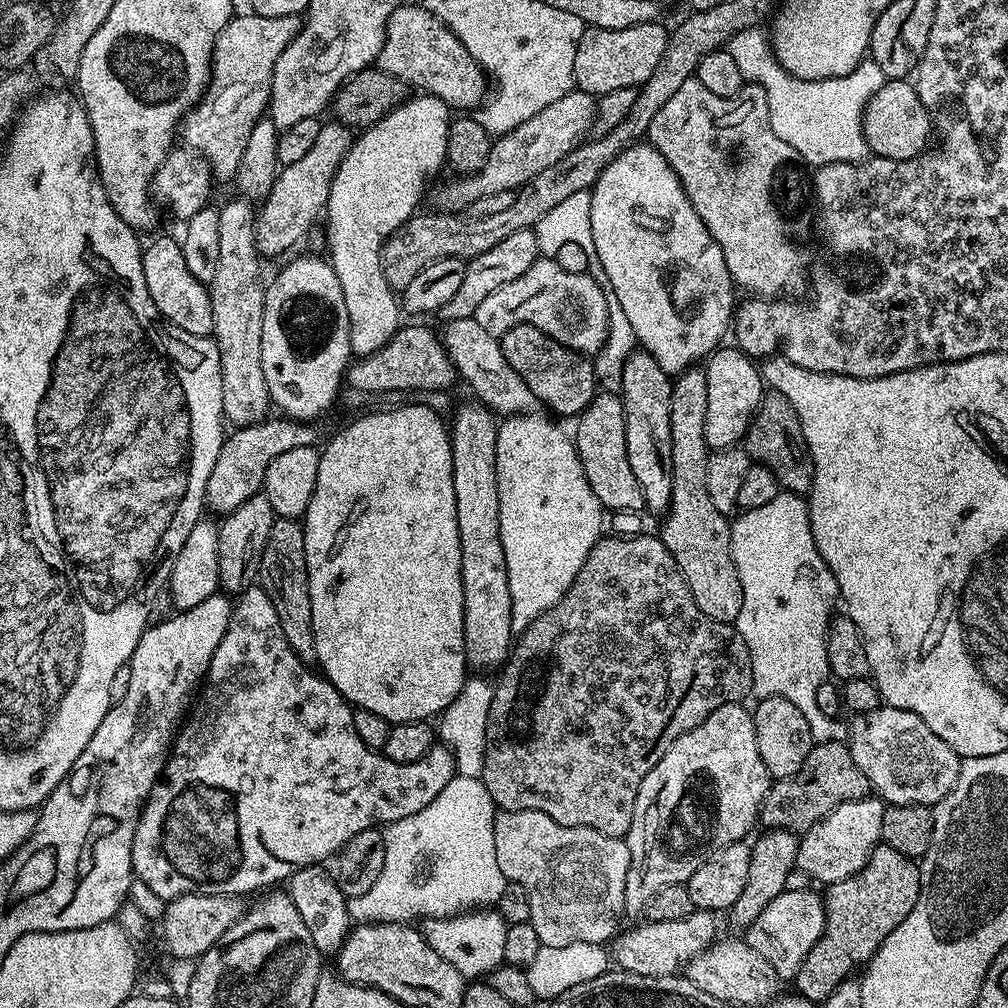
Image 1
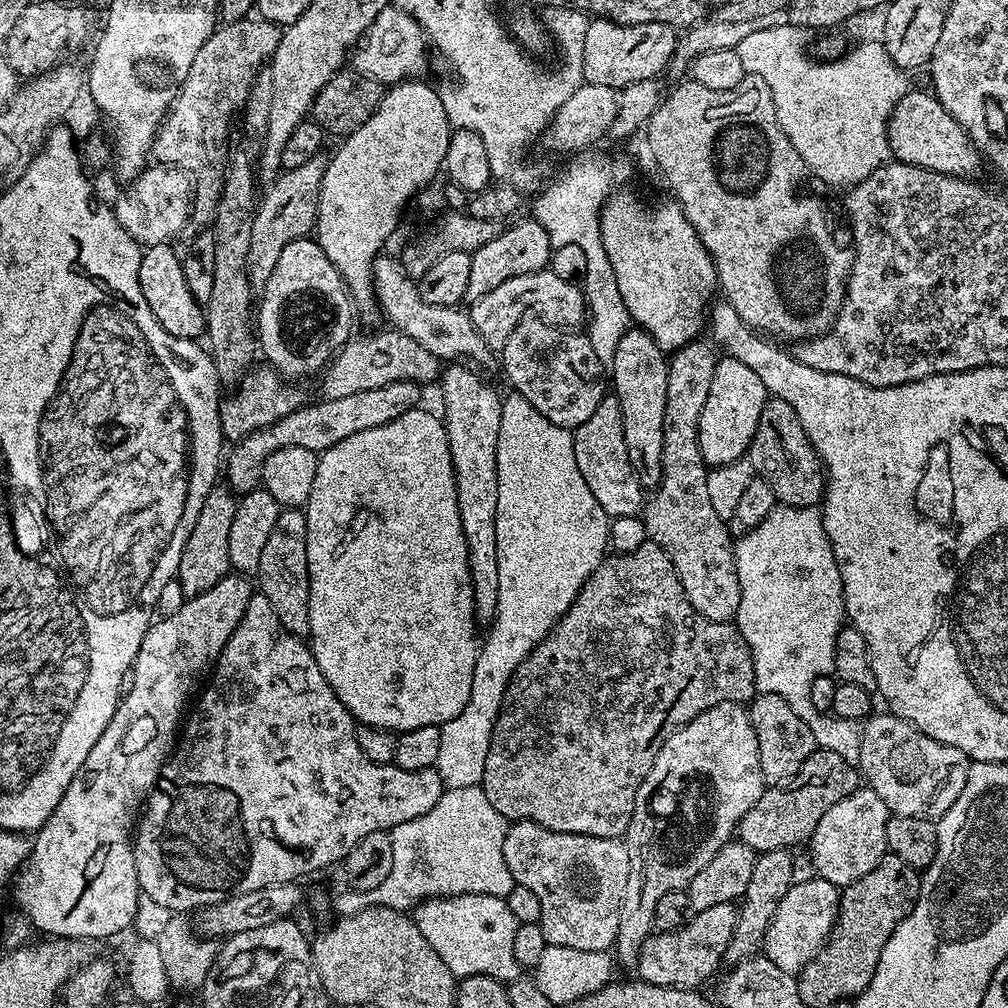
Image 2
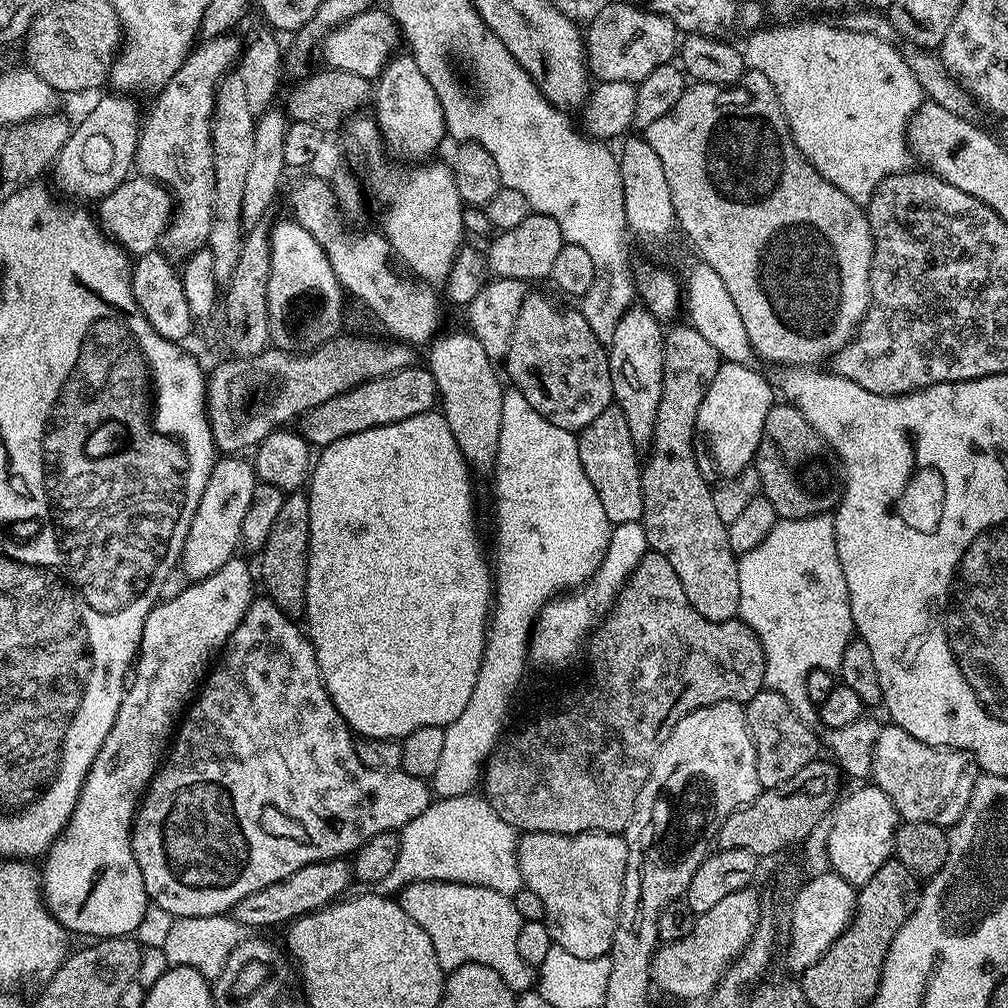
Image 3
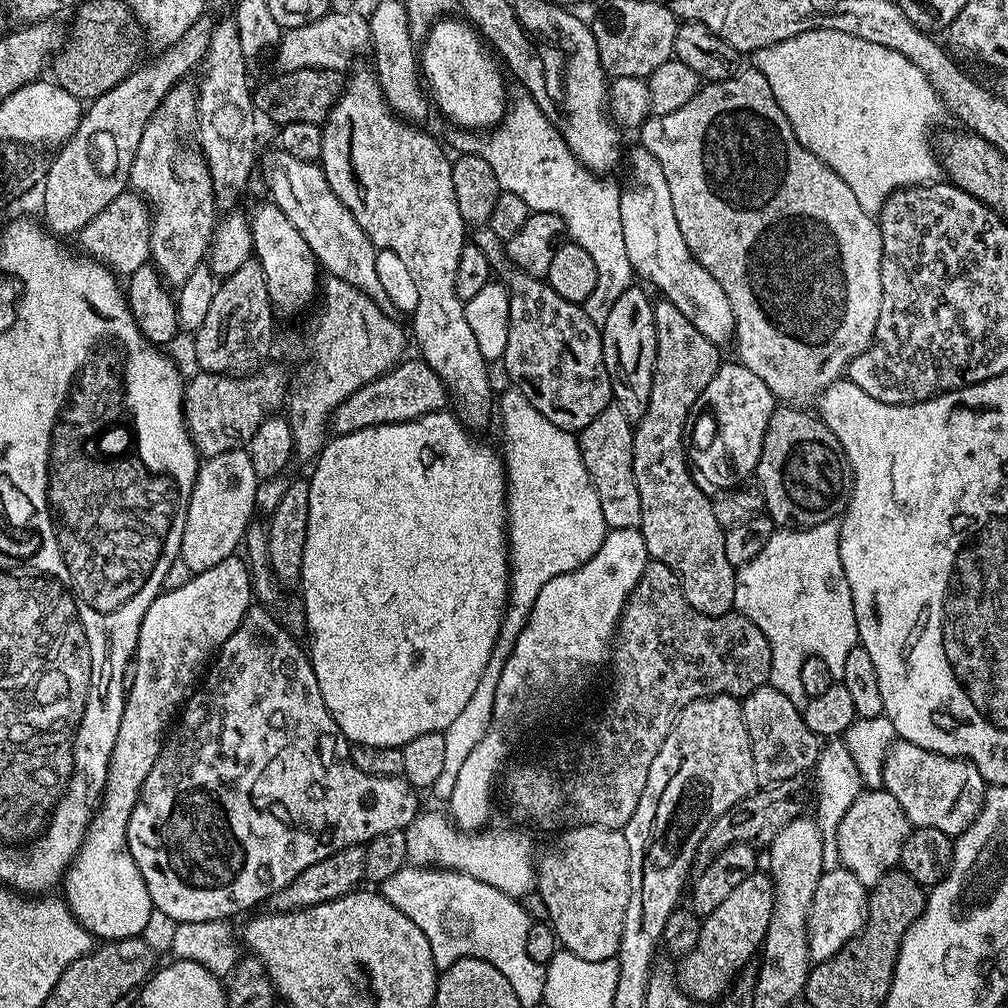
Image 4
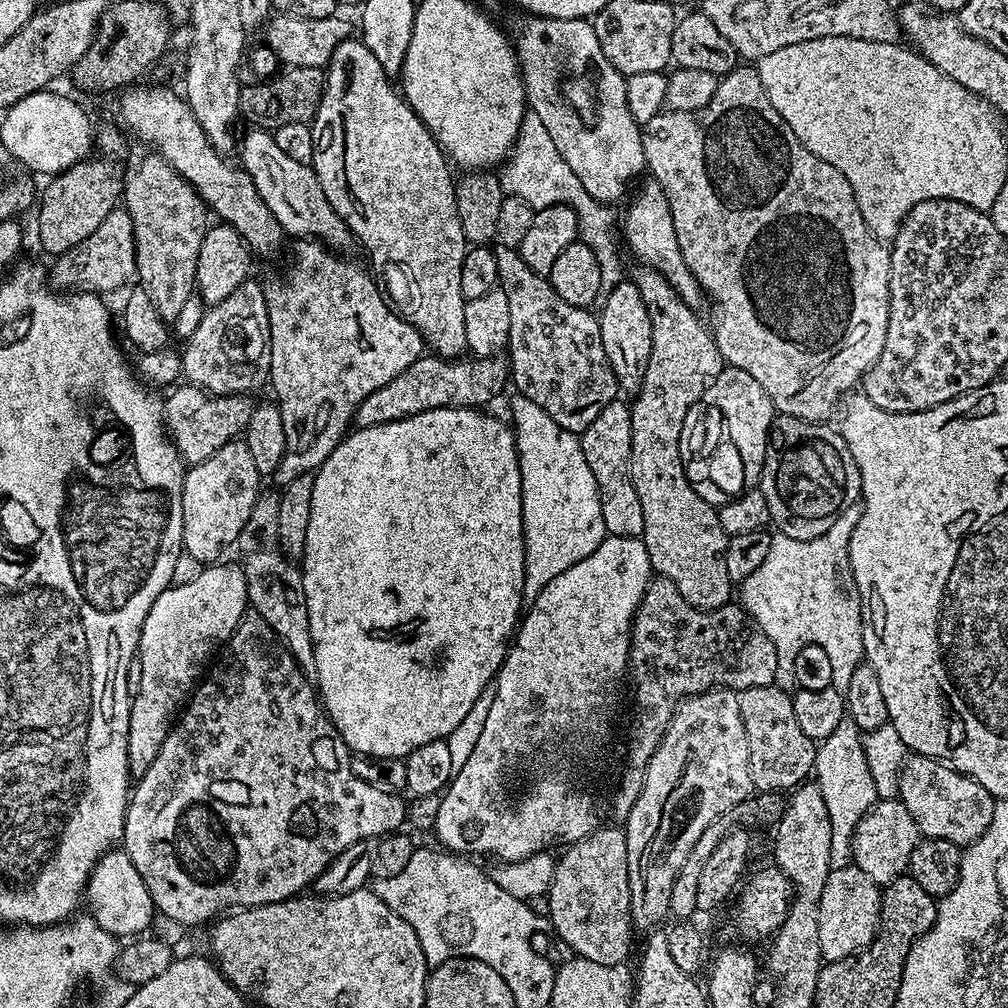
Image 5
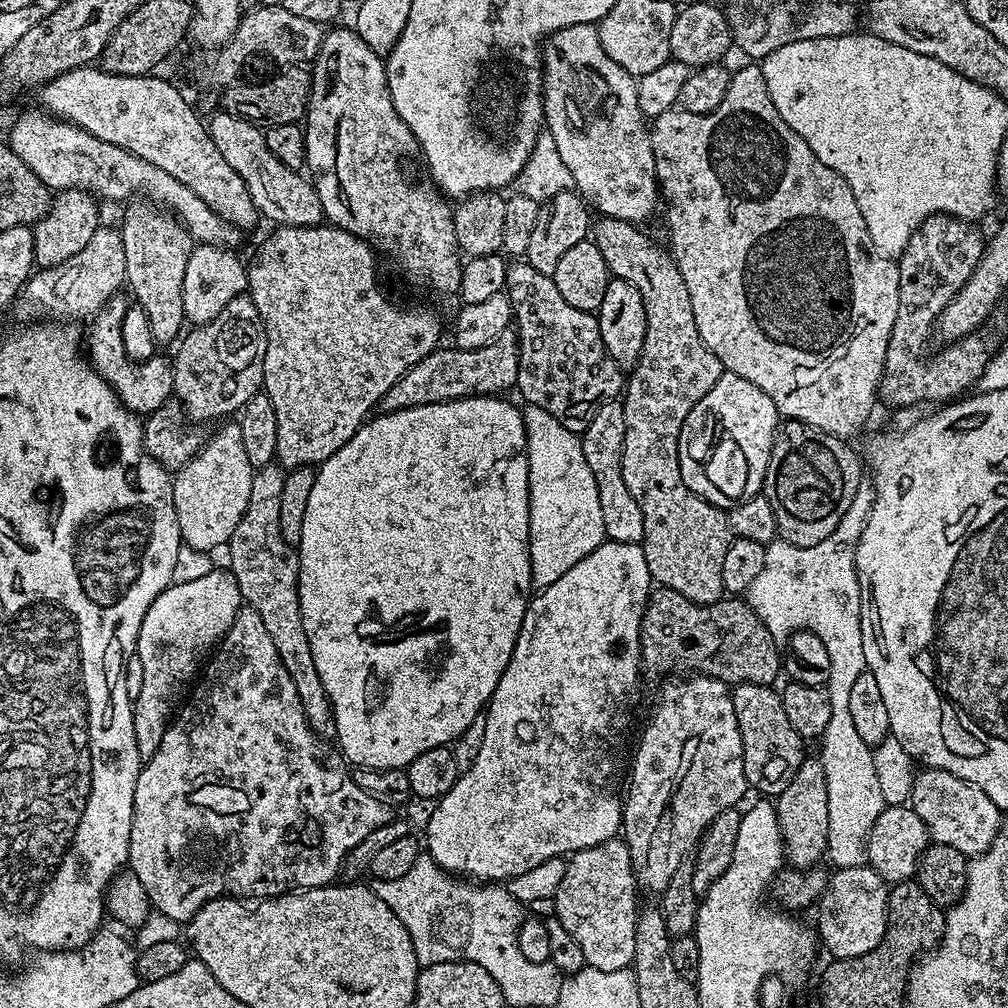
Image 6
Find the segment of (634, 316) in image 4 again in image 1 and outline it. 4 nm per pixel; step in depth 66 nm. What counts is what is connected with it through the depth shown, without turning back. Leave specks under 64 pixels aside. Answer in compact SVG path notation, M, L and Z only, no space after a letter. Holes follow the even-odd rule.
M635 350L625 358L624 369L621 372L621 386L619 395L624 402L624 413L626 414L626 454L630 458L630 470L634 470L634 478L638 478L638 486L642 490L642 498L644 499L645 509L650 513L660 512L667 513L668 503L670 502L670 490L672 489L672 455L670 454L670 394L672 393L673 377L666 374L666 370L662 370L662 366L658 366L658 362L654 362L654 358L650 353L643 350Z

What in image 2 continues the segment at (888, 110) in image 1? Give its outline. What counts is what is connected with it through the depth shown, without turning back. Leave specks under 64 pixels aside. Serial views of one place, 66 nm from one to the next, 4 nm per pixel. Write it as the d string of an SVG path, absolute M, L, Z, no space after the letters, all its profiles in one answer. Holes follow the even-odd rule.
M909 90L888 116L888 150L899 163L942 172L947 176L971 177L982 165L982 157L968 132L938 102L931 91Z

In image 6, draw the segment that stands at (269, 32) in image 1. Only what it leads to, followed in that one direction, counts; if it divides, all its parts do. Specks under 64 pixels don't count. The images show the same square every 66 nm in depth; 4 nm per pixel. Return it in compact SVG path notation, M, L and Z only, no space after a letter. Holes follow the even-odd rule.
M133 199L125 207L129 208L124 212L124 225L118 228L122 250L126 254L126 284L129 289L132 287L136 295L135 303L146 310L150 334L154 334L157 345L171 345L181 335L186 324L182 281L186 279L186 262L190 262L194 241L192 233L175 215L167 216L163 207L155 203L143 204L141 200Z

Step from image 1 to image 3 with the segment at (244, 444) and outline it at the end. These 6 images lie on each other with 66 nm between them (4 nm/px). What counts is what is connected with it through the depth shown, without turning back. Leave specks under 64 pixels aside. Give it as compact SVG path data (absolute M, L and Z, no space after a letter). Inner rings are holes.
M413 366L362 382L330 398L330 402L322 402L322 406L314 406L299 417L298 431L309 445L316 447L317 444L317 449L323 450L328 444L338 442L338 438L362 434L362 430L390 426L394 422L414 418L423 412L433 411L437 404L438 393L431 372L427 367Z

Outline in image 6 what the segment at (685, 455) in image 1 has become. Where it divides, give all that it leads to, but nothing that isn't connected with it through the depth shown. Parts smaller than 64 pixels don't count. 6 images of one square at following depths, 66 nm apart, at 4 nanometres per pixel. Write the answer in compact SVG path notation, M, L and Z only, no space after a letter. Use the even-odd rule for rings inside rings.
M600 216L591 225L590 231L591 239L596 241L598 250L602 250L602 259L605 260L609 273L615 279L625 280L630 282L630 286L635 286L638 294L642 294L642 306L646 306L646 338L642 342L642 354L630 370L629 376L632 377L629 380L627 377L622 392L626 414L622 482L626 482L630 495L642 510L642 547L653 581L659 587L674 590L696 604L712 604L725 595L722 562L726 559L730 539L728 518L721 509L694 494L686 482L682 482L682 470L678 466L678 438L682 434L682 422L686 422L686 414L690 414L690 410L694 410L694 406L698 406L698 402L710 394L710 386L714 386L714 382L718 382L725 371L722 362L718 362L718 358L714 358L714 354L710 354L702 342L698 326L694 326L690 290L686 290L686 281L682 278L682 270L678 270L676 259L667 247L659 248L654 241L643 236L640 230L637 225L622 218Z

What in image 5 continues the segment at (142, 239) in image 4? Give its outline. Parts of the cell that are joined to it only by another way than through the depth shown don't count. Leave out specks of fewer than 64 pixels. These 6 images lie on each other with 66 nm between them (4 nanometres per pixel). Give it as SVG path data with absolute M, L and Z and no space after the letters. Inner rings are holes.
M118 206L110 214L106 214L102 226L98 226L98 230L90 234L90 238L78 242L78 246L55 257L53 264L56 265L52 272L50 268L50 280L57 289L109 294L115 288L122 287L128 279L136 276L136 247L130 214Z

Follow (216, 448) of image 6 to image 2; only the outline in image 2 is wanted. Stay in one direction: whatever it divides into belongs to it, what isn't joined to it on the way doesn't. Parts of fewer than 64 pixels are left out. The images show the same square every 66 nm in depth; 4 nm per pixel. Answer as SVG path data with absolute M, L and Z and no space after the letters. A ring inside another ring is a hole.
M213 487L212 493L208 495L198 514L198 522L194 522L194 530L190 530L190 538L186 538L186 546L182 550L175 578L163 584L162 591L158 594L155 611L160 616L174 614L174 610L178 610L178 606L184 604L186 597L204 592L217 584L223 576L229 575L228 538L230 522L234 522L236 501L237 497L227 487Z

